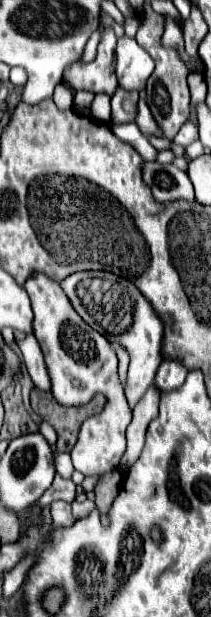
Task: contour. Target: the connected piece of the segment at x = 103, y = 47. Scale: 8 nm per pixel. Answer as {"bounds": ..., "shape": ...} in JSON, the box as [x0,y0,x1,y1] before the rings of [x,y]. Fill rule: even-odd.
{"bounds":[65,25,119,95],"shape":[[[101,25],[101,41],[97,45],[97,57],[93,63],[73,63],[65,71],[65,81],[73,89],[85,89],[91,93],[107,93],[113,95],[113,91],[119,87],[115,77],[115,33],[111,27]]]}

